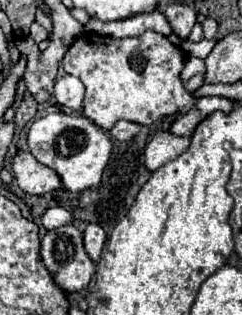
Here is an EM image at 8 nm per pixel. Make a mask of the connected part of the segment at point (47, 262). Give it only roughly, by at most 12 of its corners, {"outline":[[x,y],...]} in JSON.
{"outline":[[73,225],[47,231],[39,257],[63,291],[87,289],[95,263]]}

